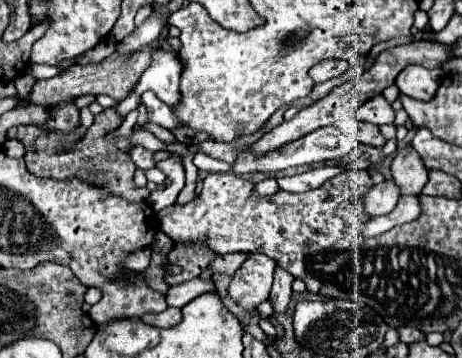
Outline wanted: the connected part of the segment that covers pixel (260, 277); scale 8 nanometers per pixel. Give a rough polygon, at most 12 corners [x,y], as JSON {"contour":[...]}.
{"contour":[[251,253],[229,297],[245,311],[269,299],[277,263]]}

